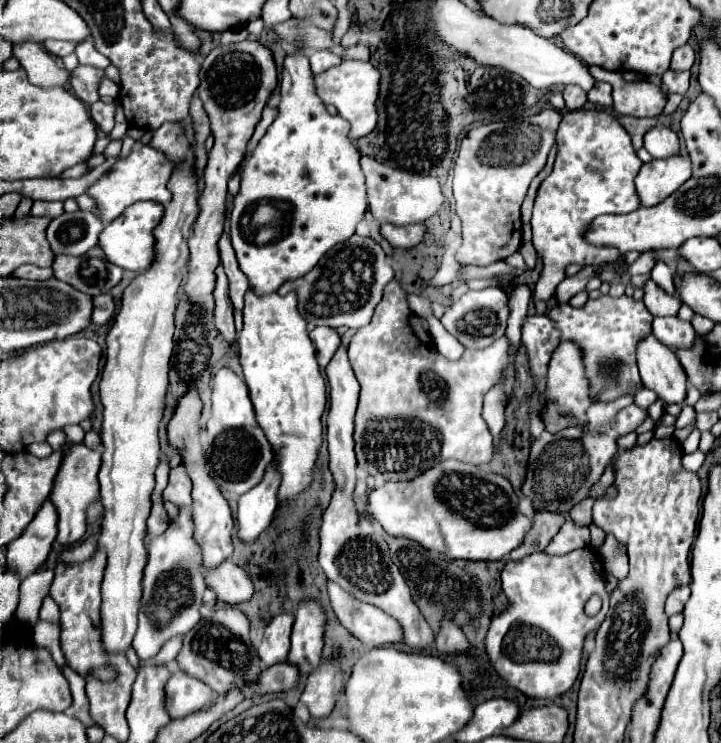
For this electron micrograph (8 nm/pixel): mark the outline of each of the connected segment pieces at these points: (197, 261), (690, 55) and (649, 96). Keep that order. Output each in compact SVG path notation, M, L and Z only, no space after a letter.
M244 40L240 44L230 46L216 46L204 60L200 68L200 86L198 94L204 102L204 110L210 116L212 134L214 134L214 146L208 154L208 166L204 168L204 190L200 196L200 216L194 226L194 236L190 238L190 272L188 282L184 286L184 292L192 302L198 306L204 306L208 310L214 308L214 270L220 262L218 254L218 238L224 232L224 220L226 220L226 192L228 192L228 180L238 172L244 154L246 144L260 122L262 108L268 102L268 96L276 88L276 64L272 58L272 52L264 48L260 42Z
M684 44L680 48L676 48L676 52L672 54L672 62L670 62L670 68L676 70L676 72L682 72L682 70L690 70L692 64L694 64L694 50L692 46Z
M590 66L590 74L596 80L612 82L612 96L614 96L614 112L624 114L624 116L636 116L636 118L646 118L646 116L658 116L664 110L666 104L666 90L650 84L648 80L644 82L624 82L620 72L610 72L602 70L600 66Z

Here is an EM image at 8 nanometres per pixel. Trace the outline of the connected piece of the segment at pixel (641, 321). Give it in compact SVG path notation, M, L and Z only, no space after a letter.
M600 296L596 300L588 300L582 308L558 304L546 316L554 320L560 340L572 340L580 346L584 370L590 382L590 398L594 402L610 402L616 400L618 394L634 394L638 386L642 386L636 366L636 344L652 334L654 318L642 300L628 296Z

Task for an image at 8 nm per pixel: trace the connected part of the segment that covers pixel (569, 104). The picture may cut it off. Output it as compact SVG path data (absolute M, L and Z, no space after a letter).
M566 86L562 92L564 100L566 100L566 108L572 110L582 110L586 106L586 92L578 86Z

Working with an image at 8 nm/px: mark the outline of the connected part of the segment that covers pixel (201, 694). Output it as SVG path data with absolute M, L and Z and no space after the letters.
M176 670L168 678L164 692L166 692L166 712L174 720L200 712L206 706L212 706L214 702L214 692L210 690L210 686L206 686L198 678L192 678L190 674L184 674L184 670Z

